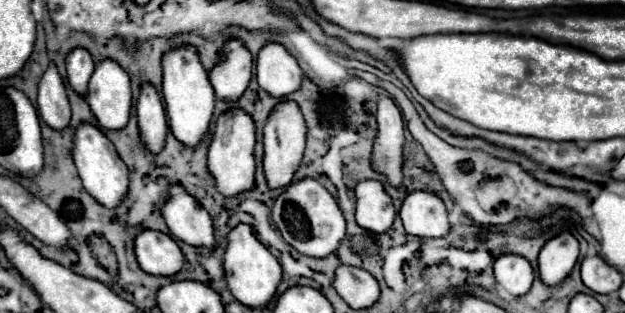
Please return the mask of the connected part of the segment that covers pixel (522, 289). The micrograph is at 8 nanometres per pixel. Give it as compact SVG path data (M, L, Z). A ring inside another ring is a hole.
M507 253L495 261L495 279L511 295L525 295L535 279L533 267L525 257Z

